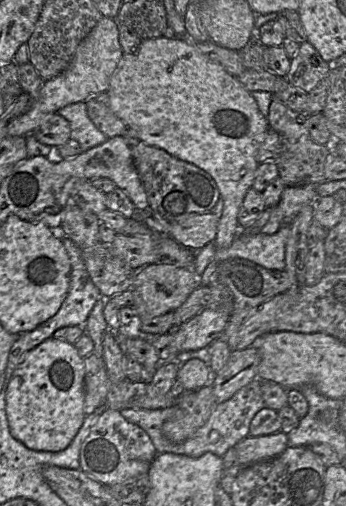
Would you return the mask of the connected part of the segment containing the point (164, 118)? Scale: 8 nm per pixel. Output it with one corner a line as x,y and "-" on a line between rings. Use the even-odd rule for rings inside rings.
159,37
142,40
134,53
123,53
110,79
107,94
111,111
125,123
127,129
135,131
141,142
194,164
213,178
223,199
223,211
213,243
217,249
228,248
241,230
238,212
255,179
259,165
256,152
269,130
267,118
260,112
252,93
237,77
203,55
192,43
180,38

